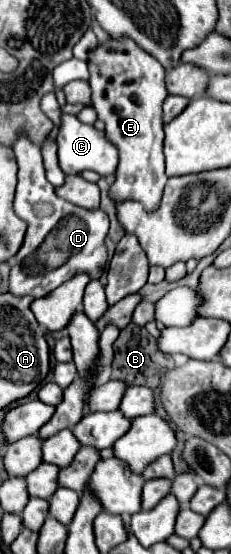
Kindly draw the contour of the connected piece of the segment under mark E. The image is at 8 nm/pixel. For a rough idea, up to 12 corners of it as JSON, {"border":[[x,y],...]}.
{"border":[[132,39],[90,53],[92,107],[120,151],[114,203],[156,211],[164,67]]}

